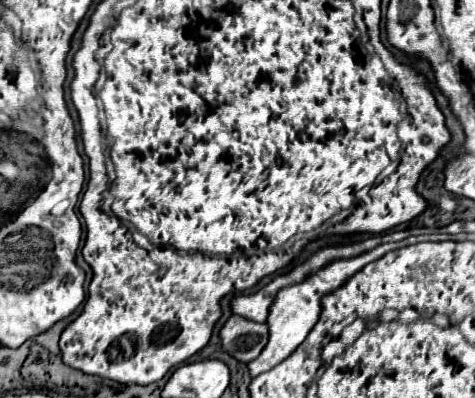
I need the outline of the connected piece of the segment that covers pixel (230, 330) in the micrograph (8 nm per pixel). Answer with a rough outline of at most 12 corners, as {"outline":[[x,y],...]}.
{"outline":[[233,314],[221,346],[241,362],[255,360],[269,342],[267,324]]}

